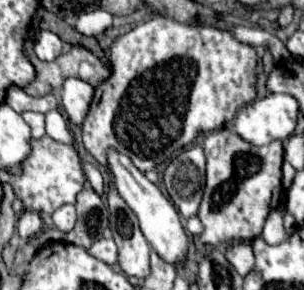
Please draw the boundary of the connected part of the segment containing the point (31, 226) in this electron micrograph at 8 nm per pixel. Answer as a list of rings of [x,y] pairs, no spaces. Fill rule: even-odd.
[[[25,211],[21,217],[19,217],[19,223],[17,223],[17,231],[19,231],[19,237],[23,241],[35,237],[43,227],[43,221],[41,221],[41,215],[35,213],[35,211]]]

